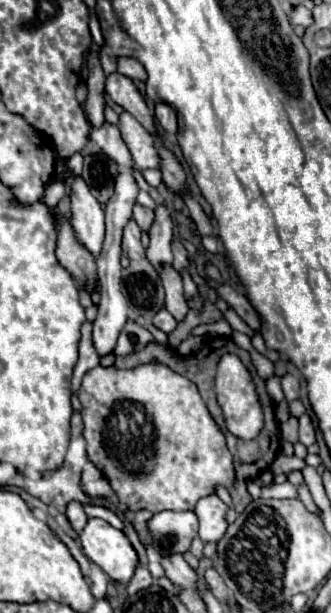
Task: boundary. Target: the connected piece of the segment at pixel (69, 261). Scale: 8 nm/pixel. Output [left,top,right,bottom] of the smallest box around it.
[54,208,98,290]

